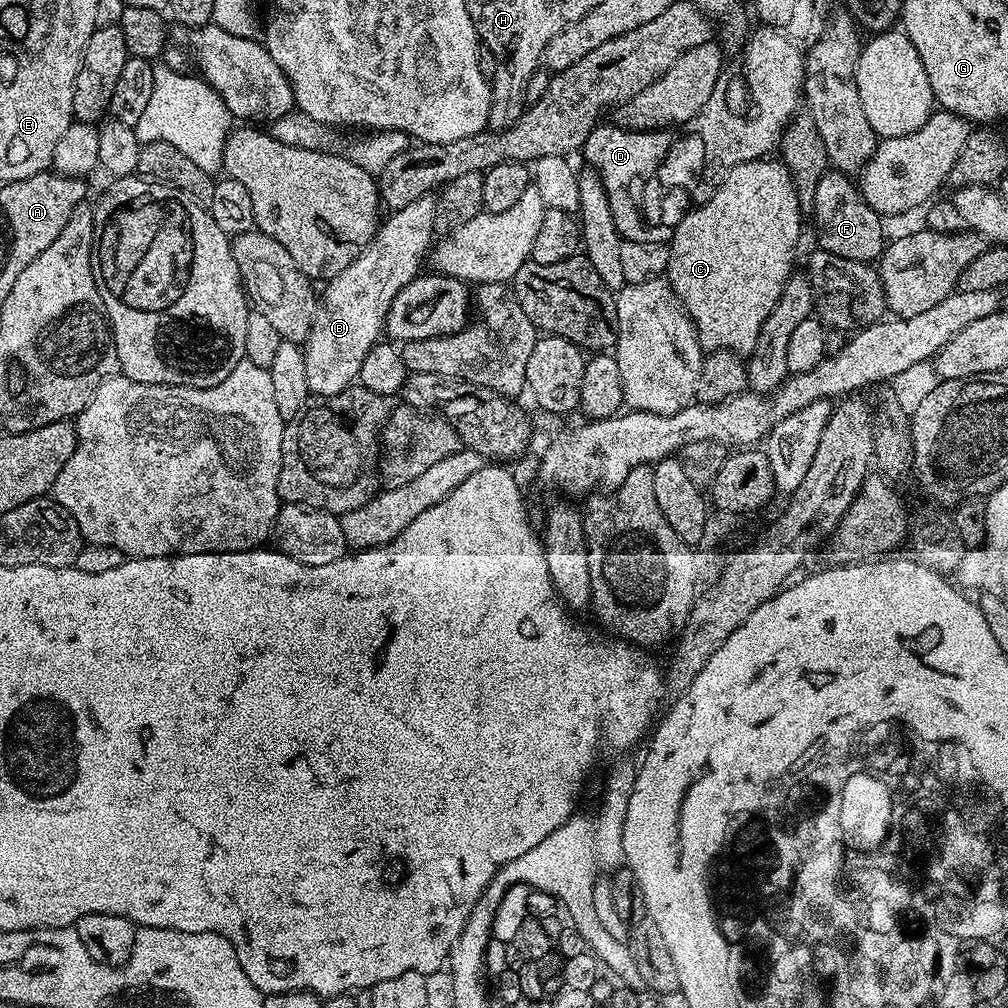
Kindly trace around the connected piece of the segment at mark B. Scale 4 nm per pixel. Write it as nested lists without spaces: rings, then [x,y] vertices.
[[[429,194],[391,213],[376,229],[376,236],[358,258],[323,285],[312,325],[302,345],[306,386],[313,397],[333,396],[357,383],[362,362],[385,331],[384,318],[394,298],[421,275],[434,243],[432,220],[435,195]]]

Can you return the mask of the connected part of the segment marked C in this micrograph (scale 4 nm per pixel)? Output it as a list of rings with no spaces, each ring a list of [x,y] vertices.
[[[761,158],[734,165],[729,170],[725,180],[716,186],[713,197],[709,201],[693,207],[693,212],[686,213],[672,228],[672,238],[668,244],[670,262],[668,263],[666,279],[671,284],[672,289],[676,291],[676,297],[680,299],[680,305],[683,306],[684,311],[692,319],[692,325],[696,327],[696,333],[698,334],[698,342],[705,353],[734,352],[741,358],[751,356],[758,338],[758,330],[762,330],[762,322],[766,322],[766,318],[770,318],[770,310],[774,310],[774,306],[786,286],[788,277],[793,275],[792,259],[796,256],[796,243],[800,240],[800,211],[802,211],[802,206],[785,165],[779,159],[770,159],[772,158]]]

